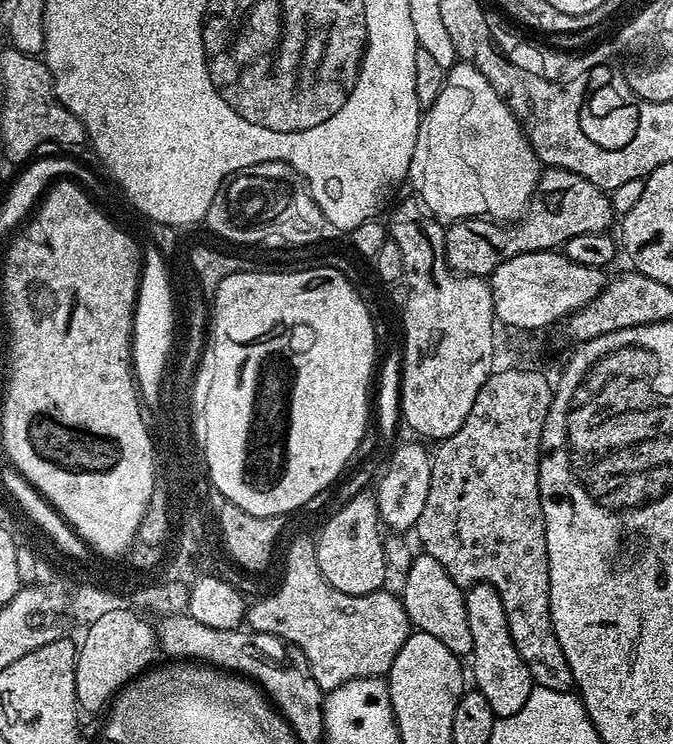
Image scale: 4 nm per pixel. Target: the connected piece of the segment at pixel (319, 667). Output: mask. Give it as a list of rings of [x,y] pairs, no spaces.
[[[300,536],[288,548],[288,557],[284,560],[284,581],[277,586],[276,592],[262,597],[253,608],[251,605],[247,609],[246,624],[253,633],[265,632],[268,636],[281,636],[282,639],[289,640],[304,655],[303,663],[307,671],[322,689],[331,690],[351,680],[384,678],[387,677],[390,666],[394,666],[394,658],[398,658],[398,650],[402,650],[410,634],[403,599],[397,593],[395,596],[388,591],[355,596],[334,590],[318,566],[315,543]]]

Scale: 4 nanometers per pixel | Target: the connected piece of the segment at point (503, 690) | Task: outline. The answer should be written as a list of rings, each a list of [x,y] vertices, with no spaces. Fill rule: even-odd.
[[[474,584],[464,593],[466,602],[466,622],[470,622],[470,638],[472,651],[470,676],[476,679],[475,691],[481,692],[497,718],[513,716],[526,706],[533,690],[532,675],[522,662],[522,654],[514,646],[510,638],[510,626],[506,622],[506,610],[502,606],[502,598],[498,590],[489,584]]]

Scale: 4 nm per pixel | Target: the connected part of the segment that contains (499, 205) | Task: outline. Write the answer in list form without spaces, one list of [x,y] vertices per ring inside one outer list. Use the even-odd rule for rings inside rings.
[[[458,62],[447,69],[444,87],[432,105],[423,109],[414,158],[410,158],[407,183],[433,216],[444,222],[487,218],[497,222],[515,222],[523,217],[536,193],[542,165],[524,129],[494,86],[471,62]]]

